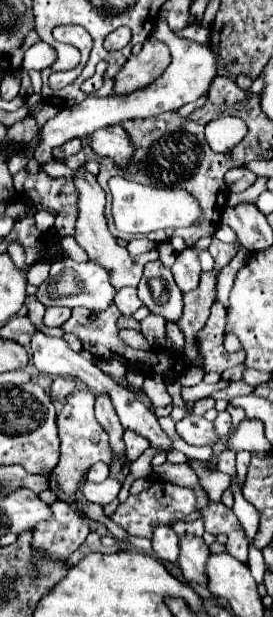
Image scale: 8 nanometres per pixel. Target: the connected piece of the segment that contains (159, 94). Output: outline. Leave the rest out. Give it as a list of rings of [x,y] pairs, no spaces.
[[[160,18],[152,30],[152,36],[162,40],[172,54],[172,62],[170,66],[164,70],[164,74],[154,80],[150,86],[146,86],[144,90],[138,90],[134,94],[128,96],[104,96],[104,98],[96,98],[96,96],[88,96],[84,102],[72,106],[72,108],[64,108],[58,112],[58,116],[54,116],[52,120],[48,120],[40,130],[38,130],[38,144],[36,144],[36,154],[38,154],[38,162],[46,164],[52,160],[52,150],[64,146],[64,142],[72,140],[72,138],[84,138],[86,134],[92,134],[104,126],[112,126],[112,124],[120,124],[124,120],[130,118],[150,118],[150,116],[158,116],[162,112],[168,110],[178,110],[180,106],[188,104],[188,102],[196,102],[200,96],[208,94],[208,86],[212,84],[212,80],[216,78],[216,54],[210,48],[210,44],[198,44],[186,38],[178,38],[168,24],[164,22],[164,18]]]

